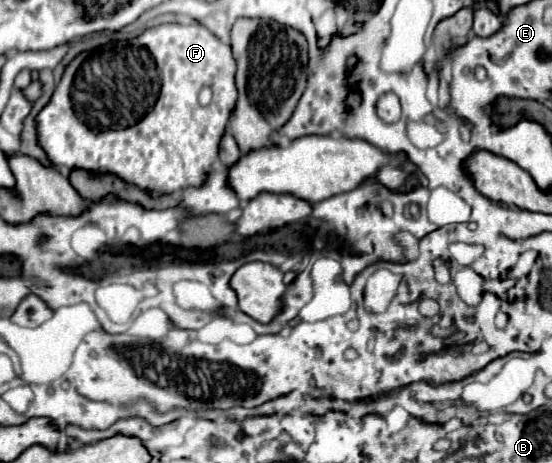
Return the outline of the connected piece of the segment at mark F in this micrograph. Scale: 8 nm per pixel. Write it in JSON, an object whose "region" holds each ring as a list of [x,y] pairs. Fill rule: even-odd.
{"region":[[[167,23],[167,25],[157,25],[151,29],[145,29],[139,37],[131,39],[131,41],[117,41],[111,45],[103,45],[85,53],[79,53],[63,71],[63,77],[59,81],[59,85],[55,87],[49,103],[41,109],[41,113],[35,117],[37,121],[37,143],[41,145],[41,149],[47,153],[49,161],[53,165],[63,165],[69,171],[71,169],[83,169],[95,175],[105,175],[111,173],[119,179],[123,179],[125,183],[133,183],[139,189],[147,191],[149,195],[165,195],[165,193],[173,193],[179,189],[187,189],[187,187],[201,187],[207,179],[207,173],[211,169],[211,165],[217,161],[219,157],[219,141],[225,133],[227,121],[235,109],[237,103],[237,89],[235,89],[235,59],[231,55],[231,47],[221,43],[205,25],[201,23],[193,23],[193,25],[181,25],[181,23]],[[203,87],[211,87],[213,91],[213,101],[207,107],[201,107],[197,101],[197,95]]]}

